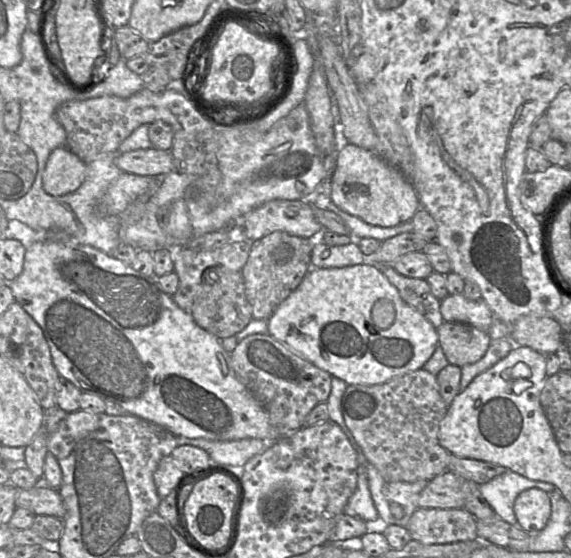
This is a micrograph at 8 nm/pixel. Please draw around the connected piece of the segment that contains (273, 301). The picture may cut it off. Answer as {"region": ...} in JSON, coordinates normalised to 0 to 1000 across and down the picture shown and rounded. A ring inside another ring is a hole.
{"region":[[[497,414],[476,416],[440,434],[434,466],[422,484],[431,534],[441,548],[445,572],[469,573],[482,554],[525,511],[546,480],[545,452],[550,432]]]}

